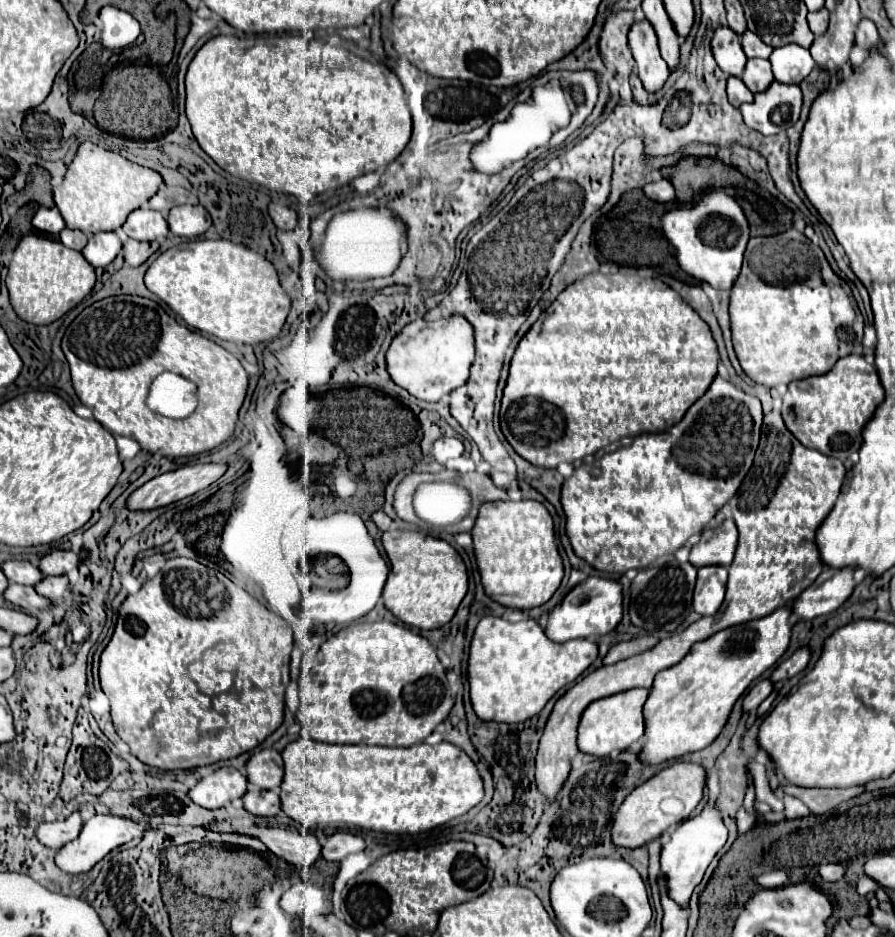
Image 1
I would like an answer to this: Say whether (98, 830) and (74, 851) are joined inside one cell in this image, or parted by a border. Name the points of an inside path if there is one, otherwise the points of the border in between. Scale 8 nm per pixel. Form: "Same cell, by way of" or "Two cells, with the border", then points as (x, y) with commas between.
Same cell, by way of (77, 848)

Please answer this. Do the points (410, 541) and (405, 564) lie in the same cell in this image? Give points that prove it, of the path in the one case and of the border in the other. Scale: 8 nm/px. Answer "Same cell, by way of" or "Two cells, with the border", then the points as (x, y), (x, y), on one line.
Same cell, by way of (414, 552)

